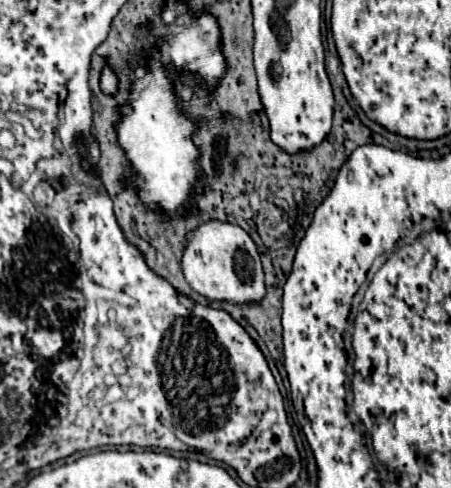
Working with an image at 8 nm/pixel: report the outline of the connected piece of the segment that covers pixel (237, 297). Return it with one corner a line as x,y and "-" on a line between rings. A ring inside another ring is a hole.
212,219
192,229
184,241
182,271
192,289
206,299
248,303
264,297
264,271
256,245
244,229
232,223

